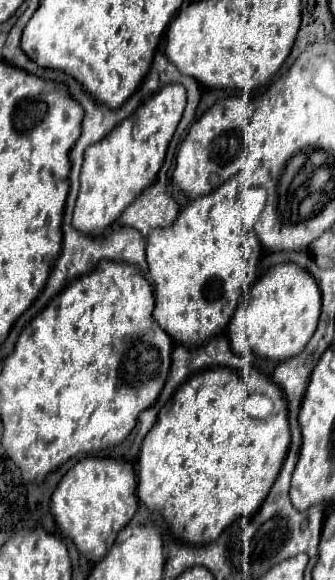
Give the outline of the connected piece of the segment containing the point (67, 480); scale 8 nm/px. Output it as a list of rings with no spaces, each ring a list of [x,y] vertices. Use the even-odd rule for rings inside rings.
[[[84,458],[60,480],[52,494],[50,508],[60,530],[76,544],[86,560],[98,562],[114,544],[118,530],[122,530],[138,510],[134,466],[114,458]]]

